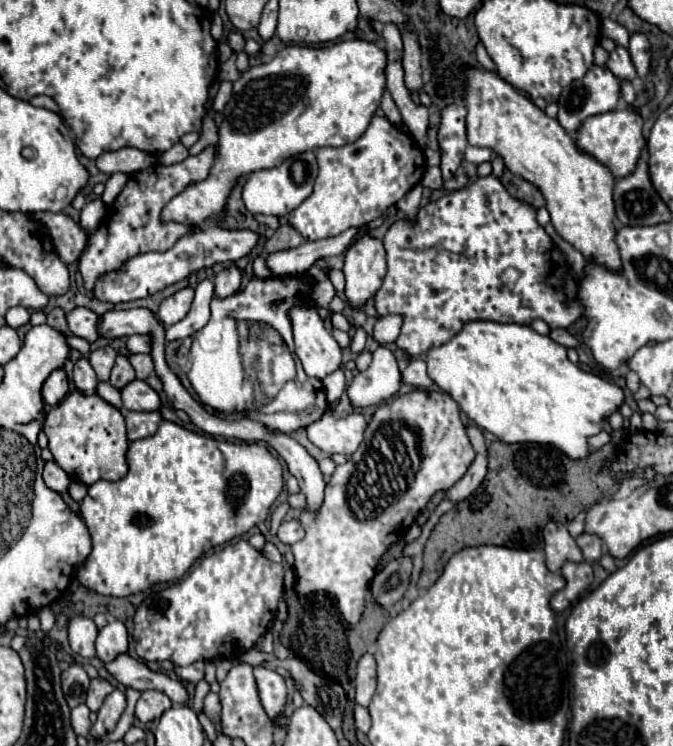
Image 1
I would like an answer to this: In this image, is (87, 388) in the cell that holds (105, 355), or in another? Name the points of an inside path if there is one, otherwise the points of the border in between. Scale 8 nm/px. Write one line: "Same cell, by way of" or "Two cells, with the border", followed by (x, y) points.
Two cells, with the border (87, 356), (88, 360), (90, 361), (90, 364), (92, 365), (92, 368), (95, 370), (95, 373), (97, 374), (99, 381)

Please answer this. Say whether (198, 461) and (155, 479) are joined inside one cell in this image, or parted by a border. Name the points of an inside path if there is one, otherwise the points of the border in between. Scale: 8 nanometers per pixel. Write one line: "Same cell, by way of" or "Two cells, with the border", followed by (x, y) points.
Same cell, by way of (183, 472), (185, 496), (172, 491)

